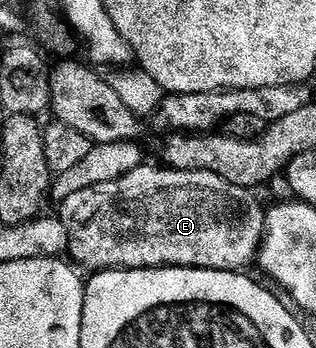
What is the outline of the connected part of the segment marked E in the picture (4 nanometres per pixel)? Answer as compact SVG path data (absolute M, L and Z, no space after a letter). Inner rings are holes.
M141 166L130 170L122 178L114 182L102 182L102 186L90 186L86 190L78 190L78 194L70 194L59 205L60 214L58 221L64 230L66 252L73 265L81 269L89 268L89 273L110 272L113 268L209 268L210 270L222 270L223 272L239 272L247 269L247 264L257 259L260 255L260 243L264 241L264 217L265 209L260 209L260 204L255 200L253 193L242 186L234 186L226 182L226 178L218 178L218 174L194 174L190 170L178 170L171 166L159 166L160 168L148 168Z

